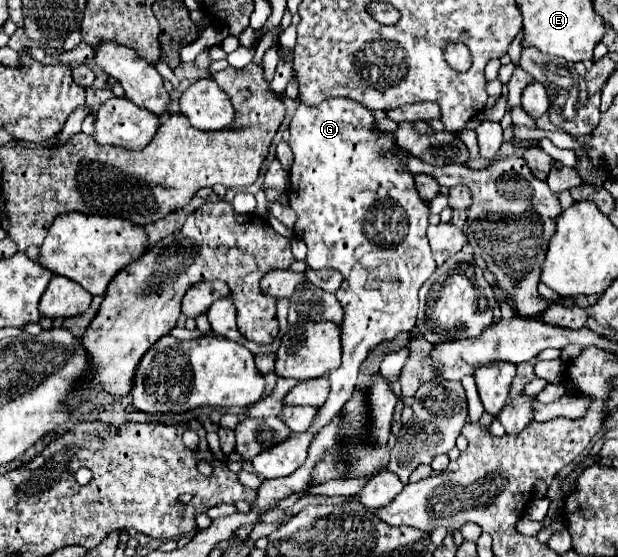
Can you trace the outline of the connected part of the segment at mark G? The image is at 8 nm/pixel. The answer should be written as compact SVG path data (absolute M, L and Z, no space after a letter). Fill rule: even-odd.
M326 99L316 107L300 105L292 123L290 123L290 149L294 153L294 165L290 169L290 187L288 201L296 211L296 237L300 237L306 247L306 263L310 269L318 267L334 267L342 273L344 281L336 291L338 301L344 309L342 321L342 365L328 375L330 379L330 395L326 403L318 409L312 427L304 433L294 433L288 439L264 449L260 455L252 459L254 473L262 479L288 477L296 469L302 467L308 457L308 447L316 437L316 431L322 431L334 415L342 409L342 405L350 399L356 377L362 361L368 351L382 341L392 341L402 331L412 331L416 325L418 313L418 289L430 279L436 269L432 251L428 247L428 217L430 205L420 199L414 183L414 175L404 167L404 159L408 153L396 147L394 131L382 131L376 127L374 113L356 103L354 99Z

